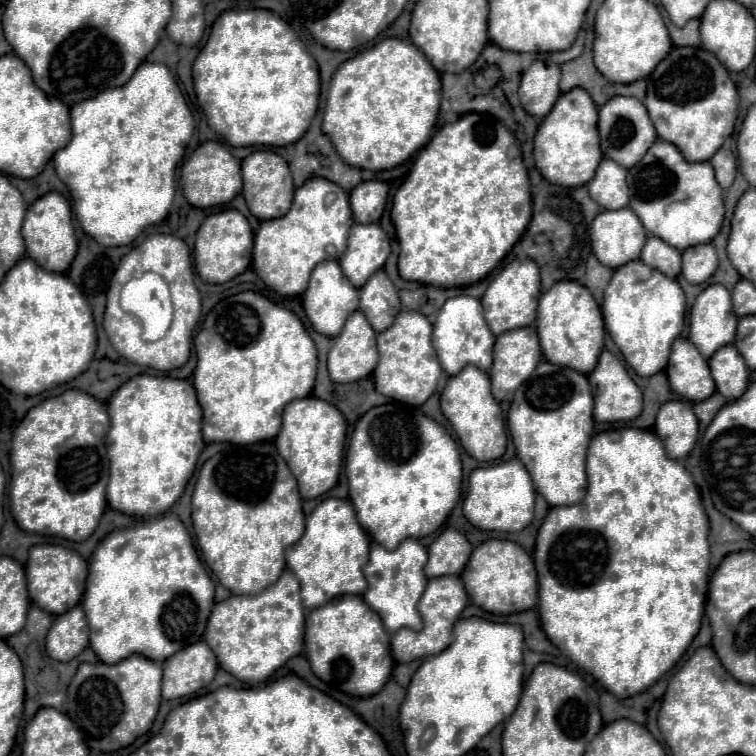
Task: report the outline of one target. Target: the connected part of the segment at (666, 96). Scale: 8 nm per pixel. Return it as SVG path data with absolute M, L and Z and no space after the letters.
M674 47L648 75L644 105L660 139L674 143L688 163L708 161L732 135L738 91L728 69L702 47Z

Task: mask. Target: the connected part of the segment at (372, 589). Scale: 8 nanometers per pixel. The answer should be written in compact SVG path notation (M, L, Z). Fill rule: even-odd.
M406 539L400 543L398 549L388 551L382 545L372 545L370 559L364 567L364 577L368 581L368 589L364 591L362 599L368 603L372 611L376 611L386 627L388 633L394 633L402 627L422 627L422 619L418 615L418 599L426 589L426 575L422 567L426 565L426 547L420 545L416 539Z

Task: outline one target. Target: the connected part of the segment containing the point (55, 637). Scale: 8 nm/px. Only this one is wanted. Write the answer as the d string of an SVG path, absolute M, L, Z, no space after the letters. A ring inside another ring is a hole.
M80 605L54 617L46 637L46 653L56 661L74 659L88 645L86 617Z

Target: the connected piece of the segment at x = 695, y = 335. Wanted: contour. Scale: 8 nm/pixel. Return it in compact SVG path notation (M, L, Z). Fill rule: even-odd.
M708 285L690 309L690 341L708 359L718 347L734 341L736 323L730 291L724 285Z

